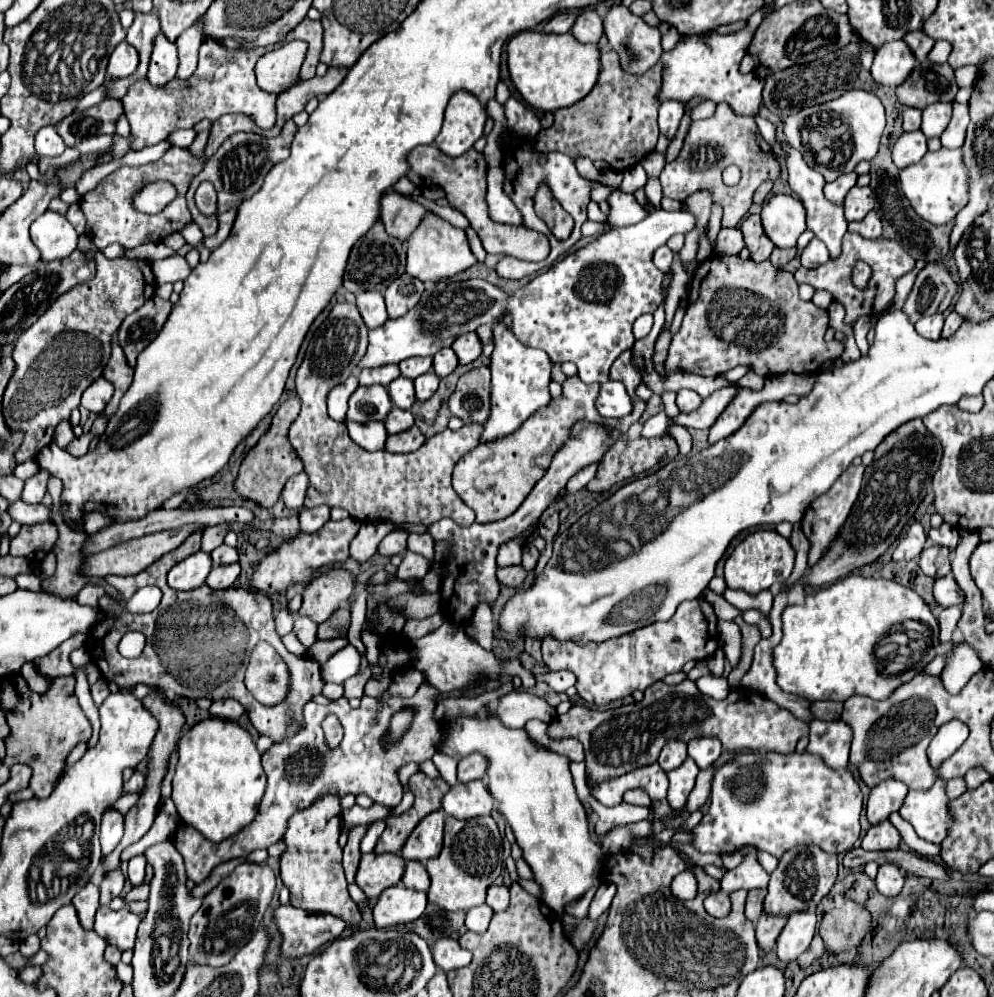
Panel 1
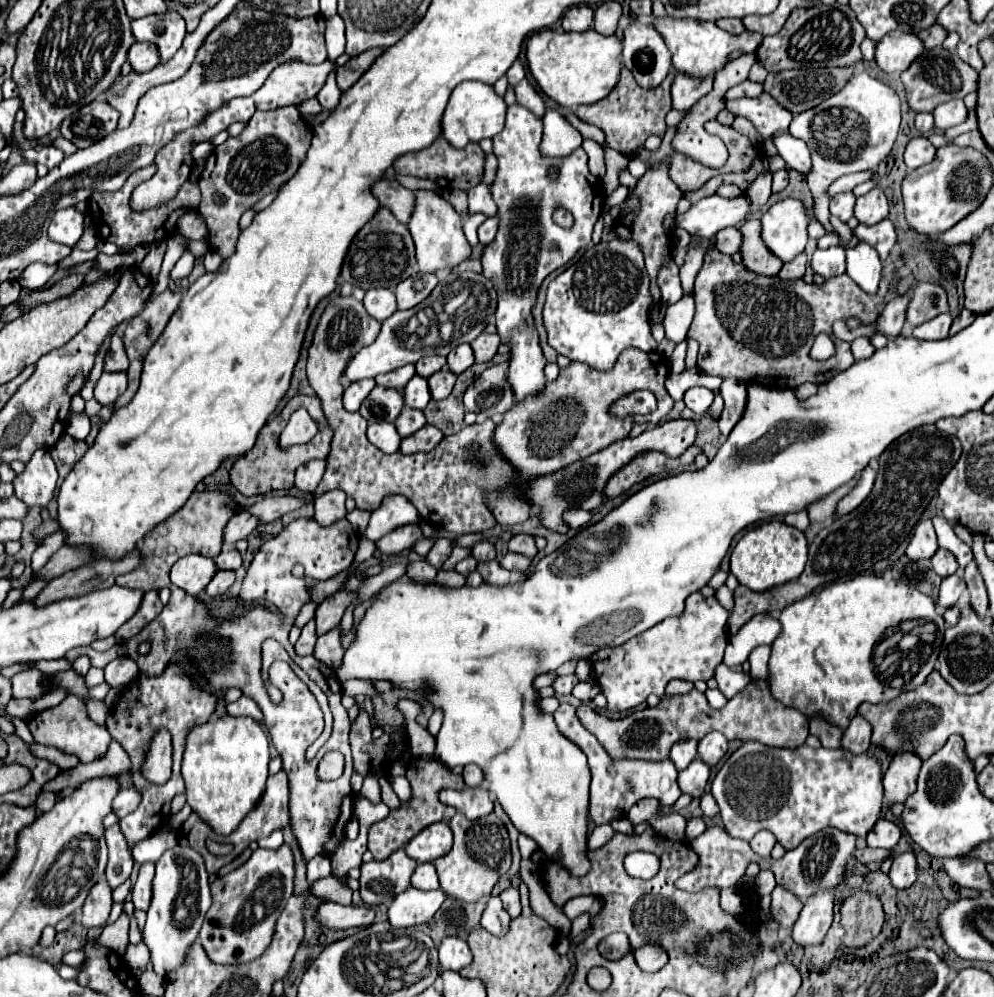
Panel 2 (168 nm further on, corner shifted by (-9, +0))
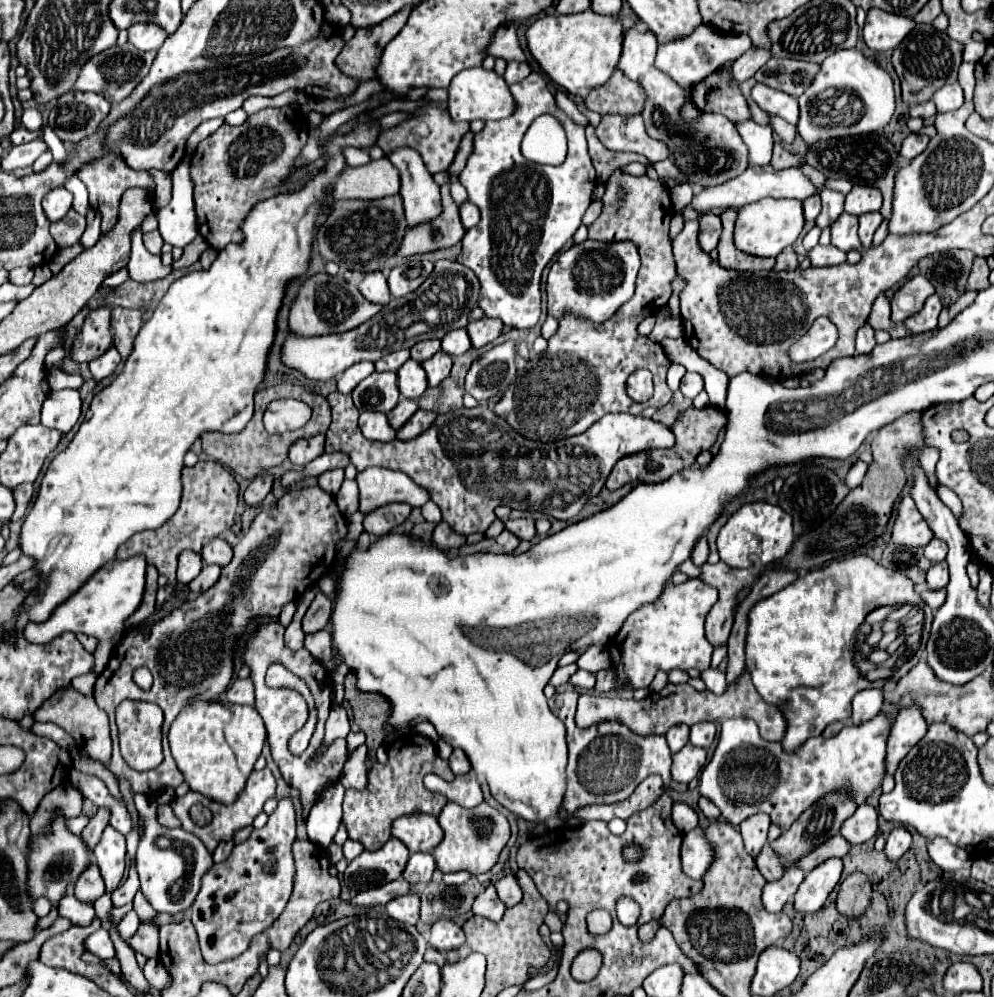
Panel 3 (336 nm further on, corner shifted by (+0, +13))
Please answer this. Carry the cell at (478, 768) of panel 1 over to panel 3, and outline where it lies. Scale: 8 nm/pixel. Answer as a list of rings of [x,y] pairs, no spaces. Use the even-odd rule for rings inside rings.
[[[456,748],[454,752],[452,752],[452,756],[450,756],[450,770],[454,772],[454,774],[466,774],[466,772],[470,772],[470,760],[468,760],[468,756],[464,754],[464,750],[460,750],[460,748]]]

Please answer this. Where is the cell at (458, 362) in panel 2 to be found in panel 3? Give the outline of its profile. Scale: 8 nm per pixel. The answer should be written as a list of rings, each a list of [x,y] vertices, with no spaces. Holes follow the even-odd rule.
[[[464,328],[460,330],[452,330],[448,332],[444,338],[442,338],[442,350],[450,356],[458,356],[458,354],[464,354],[472,348],[470,344],[470,338],[468,338],[468,332]]]

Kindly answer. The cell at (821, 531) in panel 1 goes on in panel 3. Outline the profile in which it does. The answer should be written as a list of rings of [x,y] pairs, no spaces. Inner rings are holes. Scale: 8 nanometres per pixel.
[[[858,460],[858,462],[850,468],[850,472],[848,472],[848,476],[846,476],[846,484],[848,484],[848,488],[856,488],[856,486],[864,480],[866,470],[868,470],[868,466],[866,466],[862,460]]]

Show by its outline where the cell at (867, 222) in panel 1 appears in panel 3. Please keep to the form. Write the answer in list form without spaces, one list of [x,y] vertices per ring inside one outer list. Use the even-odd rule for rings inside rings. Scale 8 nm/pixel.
[[[870,212],[870,214],[860,216],[860,242],[864,248],[870,248],[872,236],[874,236],[876,228],[882,224],[882,220],[884,218],[880,212]]]

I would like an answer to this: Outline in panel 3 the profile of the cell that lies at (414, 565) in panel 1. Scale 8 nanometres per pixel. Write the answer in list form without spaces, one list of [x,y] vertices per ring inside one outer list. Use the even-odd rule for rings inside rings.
[[[440,522],[432,534],[432,542],[438,546],[438,548],[444,548],[444,550],[450,550],[450,548],[460,548],[464,542],[466,542],[466,536],[454,532],[450,528],[450,524],[446,522]]]

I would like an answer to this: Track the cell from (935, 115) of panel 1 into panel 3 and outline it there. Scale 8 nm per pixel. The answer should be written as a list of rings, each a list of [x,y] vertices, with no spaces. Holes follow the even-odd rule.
[[[954,82],[954,84],[942,86],[942,88],[934,94],[932,100],[936,102],[938,112],[948,112],[948,110],[958,110],[958,108],[964,104],[964,94],[962,94],[960,84]]]

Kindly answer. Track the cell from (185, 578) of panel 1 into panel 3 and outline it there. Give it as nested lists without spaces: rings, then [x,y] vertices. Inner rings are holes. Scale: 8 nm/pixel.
[[[182,552],[182,556],[178,558],[178,572],[176,572],[176,580],[180,584],[190,584],[202,570],[204,562],[202,562],[202,556],[196,554],[196,552]]]

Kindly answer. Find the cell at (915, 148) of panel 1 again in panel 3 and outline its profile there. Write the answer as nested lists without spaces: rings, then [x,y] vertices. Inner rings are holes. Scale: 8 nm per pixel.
[[[908,134],[902,142],[902,148],[900,148],[900,154],[906,158],[906,160],[912,160],[916,158],[920,152],[924,152],[924,148],[928,146],[930,138],[924,136],[924,134]]]

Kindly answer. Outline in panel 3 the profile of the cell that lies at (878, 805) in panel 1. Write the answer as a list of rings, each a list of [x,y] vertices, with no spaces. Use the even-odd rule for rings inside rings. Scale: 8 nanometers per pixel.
[[[910,704],[906,708],[900,708],[890,738],[888,738],[888,754],[886,754],[886,770],[888,774],[894,774],[898,768],[898,762],[910,752],[910,748],[922,740],[926,734],[928,724],[920,712],[918,704]]]

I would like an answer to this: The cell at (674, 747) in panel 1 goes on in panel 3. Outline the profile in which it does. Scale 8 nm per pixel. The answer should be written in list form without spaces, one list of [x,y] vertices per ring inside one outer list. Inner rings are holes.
[[[678,724],[678,726],[668,730],[666,740],[668,740],[668,746],[670,746],[672,754],[676,754],[682,746],[688,744],[688,732],[690,732],[690,728],[686,724]]]

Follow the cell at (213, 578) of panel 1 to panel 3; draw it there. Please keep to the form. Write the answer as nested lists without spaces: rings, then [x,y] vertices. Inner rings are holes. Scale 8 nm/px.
[[[204,566],[202,572],[188,584],[188,588],[196,594],[206,592],[208,588],[212,588],[220,578],[220,566]]]

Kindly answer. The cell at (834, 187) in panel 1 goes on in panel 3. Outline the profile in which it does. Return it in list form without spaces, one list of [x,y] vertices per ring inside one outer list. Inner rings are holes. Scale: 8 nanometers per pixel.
[[[822,190],[822,212],[816,218],[818,228],[830,226],[830,222],[838,220],[838,216],[844,212],[844,194],[834,192],[834,190]]]

